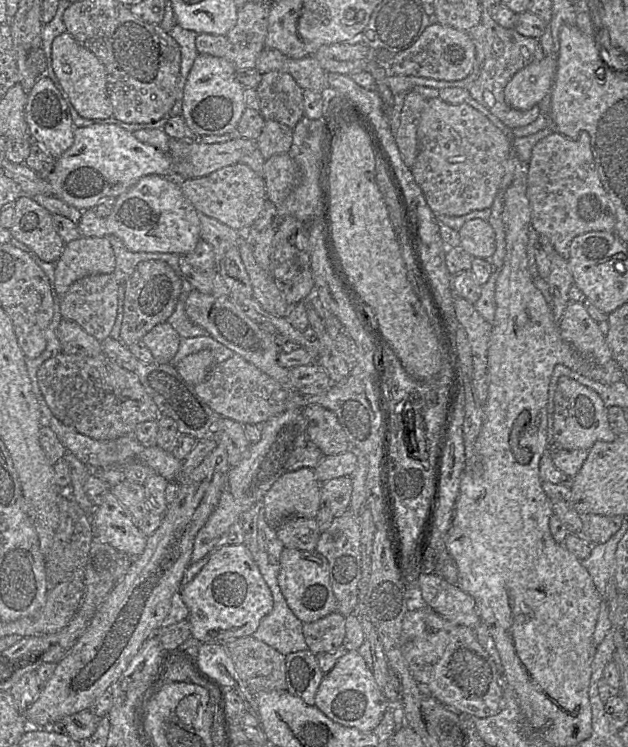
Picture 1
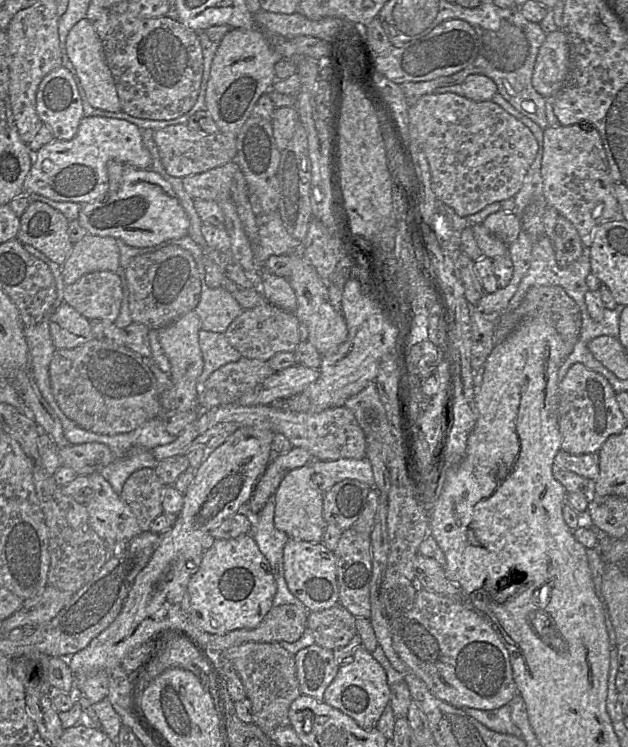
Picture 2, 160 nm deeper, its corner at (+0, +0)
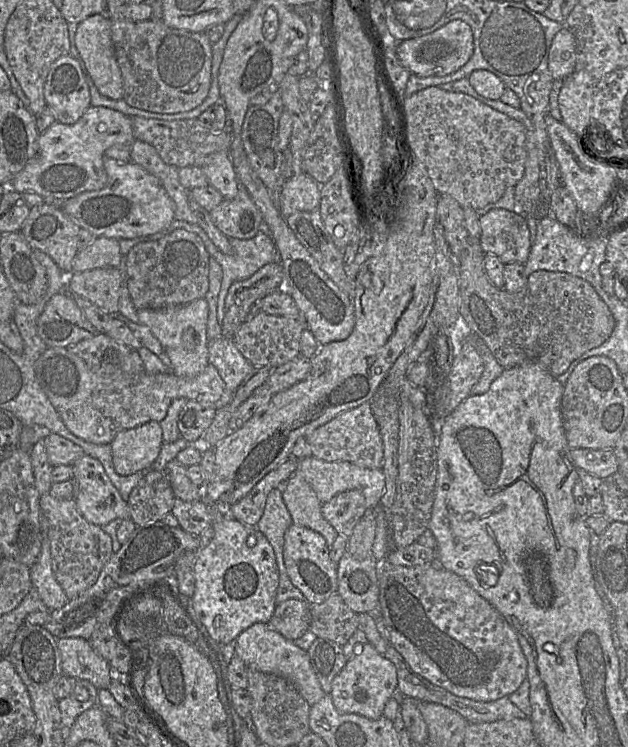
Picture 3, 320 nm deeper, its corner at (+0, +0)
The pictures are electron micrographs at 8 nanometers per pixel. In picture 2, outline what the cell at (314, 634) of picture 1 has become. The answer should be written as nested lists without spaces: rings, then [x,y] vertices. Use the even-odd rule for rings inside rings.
[[[340,603],[324,610],[308,612],[306,627],[311,631],[315,644],[333,650],[343,647],[349,643],[354,635],[357,634],[354,617]]]

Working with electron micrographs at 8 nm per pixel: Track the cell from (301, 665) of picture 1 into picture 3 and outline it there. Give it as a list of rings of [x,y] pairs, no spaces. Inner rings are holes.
[[[316,638],[307,653],[322,689],[330,694],[334,677],[347,662],[342,647],[331,640]]]

